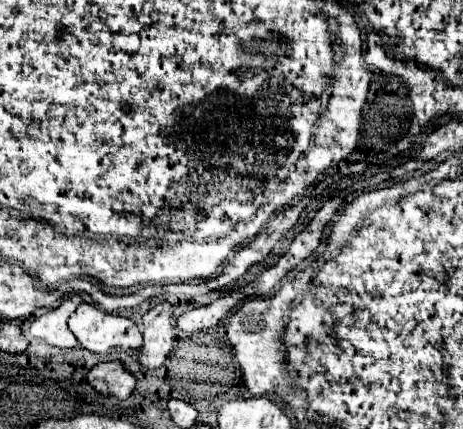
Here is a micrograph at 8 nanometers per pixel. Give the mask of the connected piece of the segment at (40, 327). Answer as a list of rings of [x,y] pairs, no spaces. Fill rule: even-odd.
[[[72,294],[58,308],[54,308],[54,310],[46,312],[44,316],[36,318],[30,324],[30,334],[38,340],[44,340],[50,346],[56,346],[56,348],[74,348],[74,346],[78,346],[78,340],[70,332],[66,322],[68,322],[70,314],[76,310],[76,306],[80,306],[80,304],[82,304],[82,298],[78,294]]]

